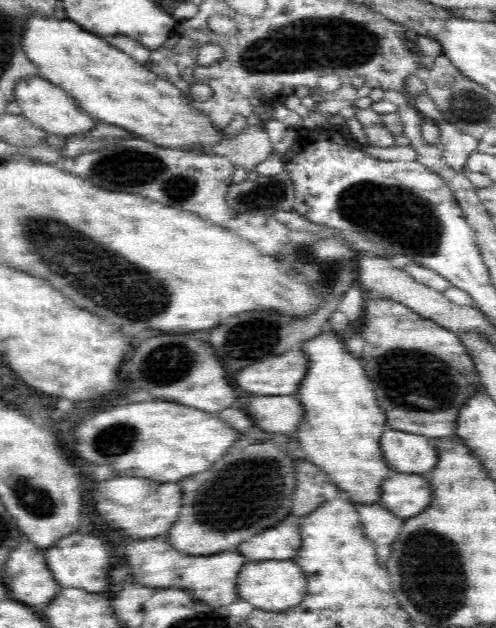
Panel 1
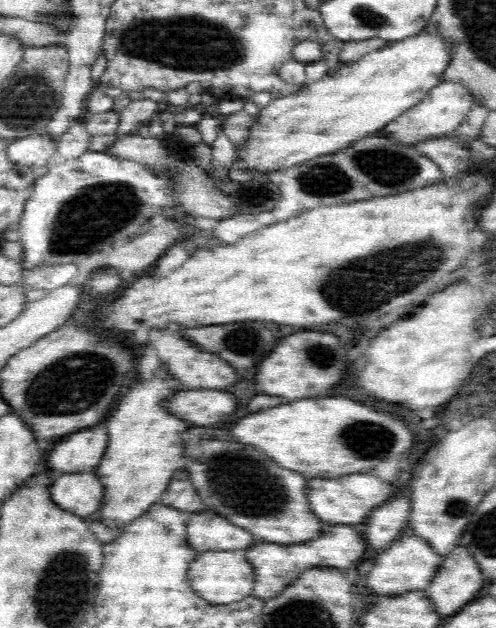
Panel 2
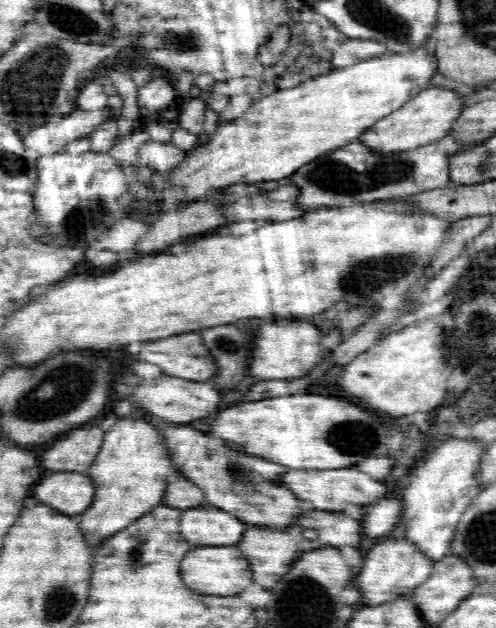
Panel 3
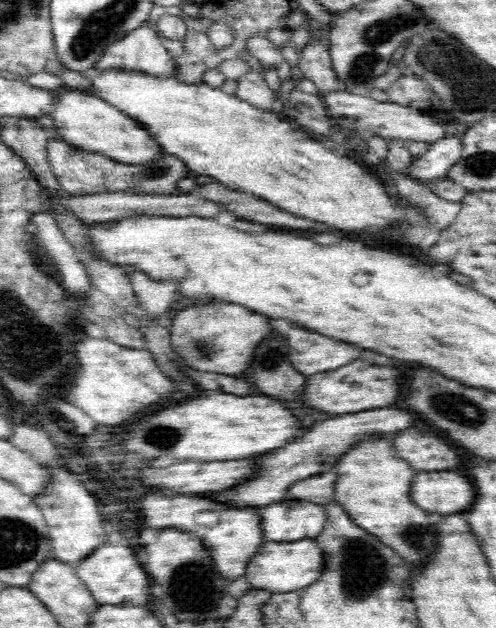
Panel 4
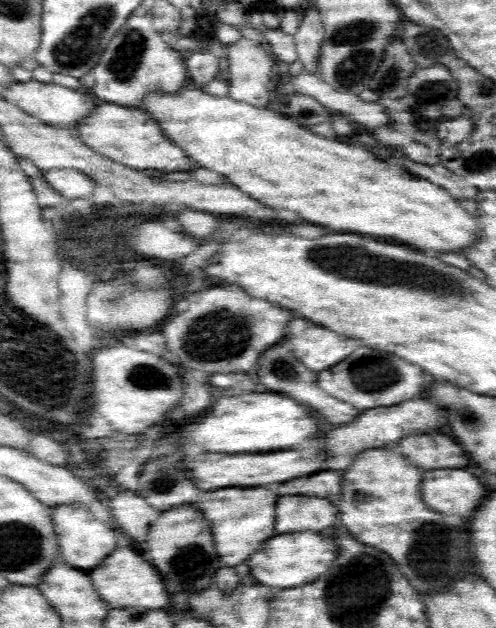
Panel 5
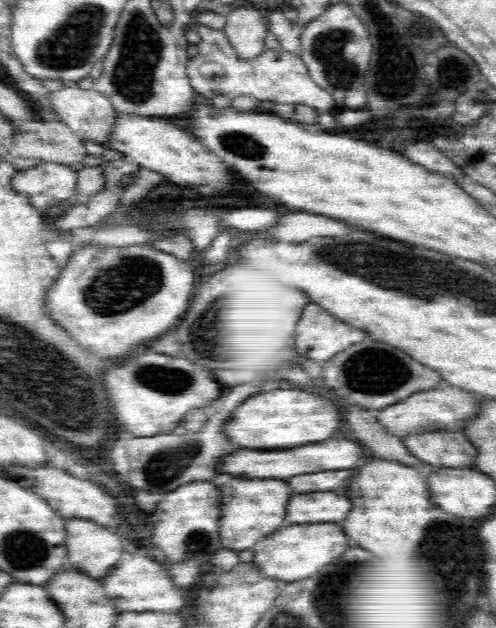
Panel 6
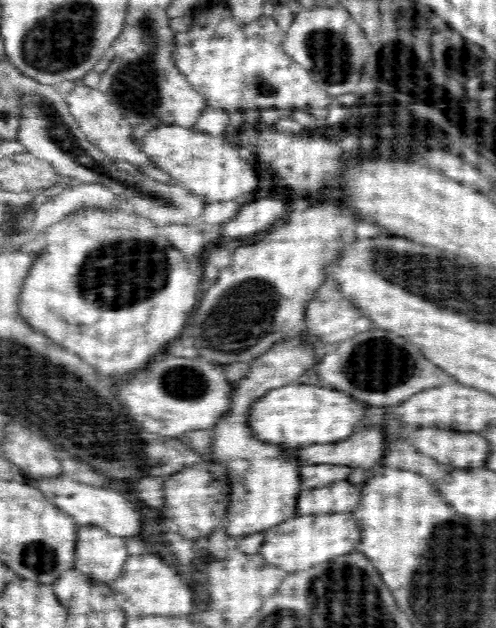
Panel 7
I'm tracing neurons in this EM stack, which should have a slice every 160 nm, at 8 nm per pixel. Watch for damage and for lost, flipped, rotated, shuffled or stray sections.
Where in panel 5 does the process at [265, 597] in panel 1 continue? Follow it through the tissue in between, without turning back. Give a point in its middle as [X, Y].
[291, 559]

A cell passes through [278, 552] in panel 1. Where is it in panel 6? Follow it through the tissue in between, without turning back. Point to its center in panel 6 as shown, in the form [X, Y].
[315, 508]

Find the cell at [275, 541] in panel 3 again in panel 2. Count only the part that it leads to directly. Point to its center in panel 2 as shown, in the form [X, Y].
[275, 567]

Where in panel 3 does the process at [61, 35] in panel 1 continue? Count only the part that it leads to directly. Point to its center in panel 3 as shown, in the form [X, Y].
[278, 133]

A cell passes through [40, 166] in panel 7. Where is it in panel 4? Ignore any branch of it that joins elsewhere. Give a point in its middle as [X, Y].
[81, 173]

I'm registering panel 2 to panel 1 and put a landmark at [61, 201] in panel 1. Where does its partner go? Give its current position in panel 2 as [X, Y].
[434, 201]

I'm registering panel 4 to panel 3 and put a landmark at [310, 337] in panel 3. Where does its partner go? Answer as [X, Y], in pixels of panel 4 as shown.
[185, 337]

